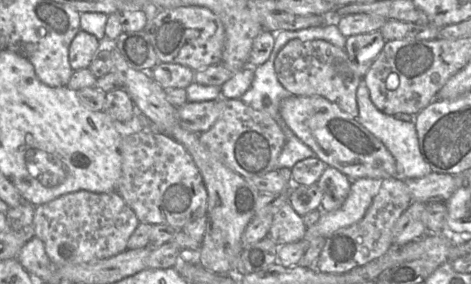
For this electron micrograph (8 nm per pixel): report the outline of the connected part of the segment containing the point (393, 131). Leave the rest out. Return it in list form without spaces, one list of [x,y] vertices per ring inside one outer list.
[[[362,79],[357,92],[358,121],[378,138],[390,151],[396,161],[397,176],[403,179],[422,178],[432,172],[429,164],[424,160],[413,121],[403,121],[380,111],[371,101],[366,82]]]

